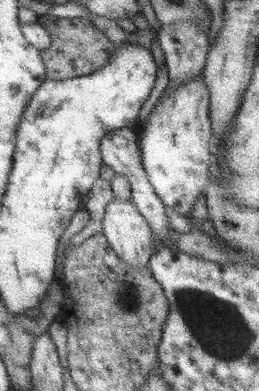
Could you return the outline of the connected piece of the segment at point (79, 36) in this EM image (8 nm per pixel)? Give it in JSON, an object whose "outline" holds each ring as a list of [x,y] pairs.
{"outline":[[[88,18],[57,19],[57,28],[48,32],[50,46],[40,50],[44,63],[45,79],[61,80],[71,77],[88,76],[100,67],[108,64],[114,54],[114,44],[104,36]]]}

